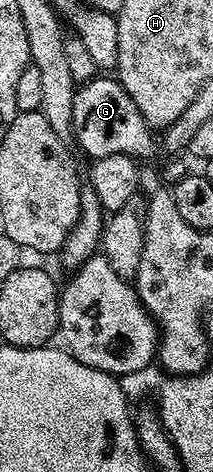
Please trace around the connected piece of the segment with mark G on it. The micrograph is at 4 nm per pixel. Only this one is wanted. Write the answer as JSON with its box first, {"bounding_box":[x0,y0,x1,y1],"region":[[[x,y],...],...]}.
{"bounding_box":[72,75,156,159],"region":[[[98,75],[86,84],[77,86],[72,103],[72,123],[74,124],[73,140],[78,140],[79,147],[87,153],[87,158],[90,159],[104,155],[128,155],[135,159],[143,159],[142,157],[153,155],[154,145],[156,149],[155,130],[151,129],[149,123],[144,119],[144,115],[140,115],[136,103],[132,103],[132,99],[128,95],[128,91],[124,91],[121,83],[110,75]]]}

